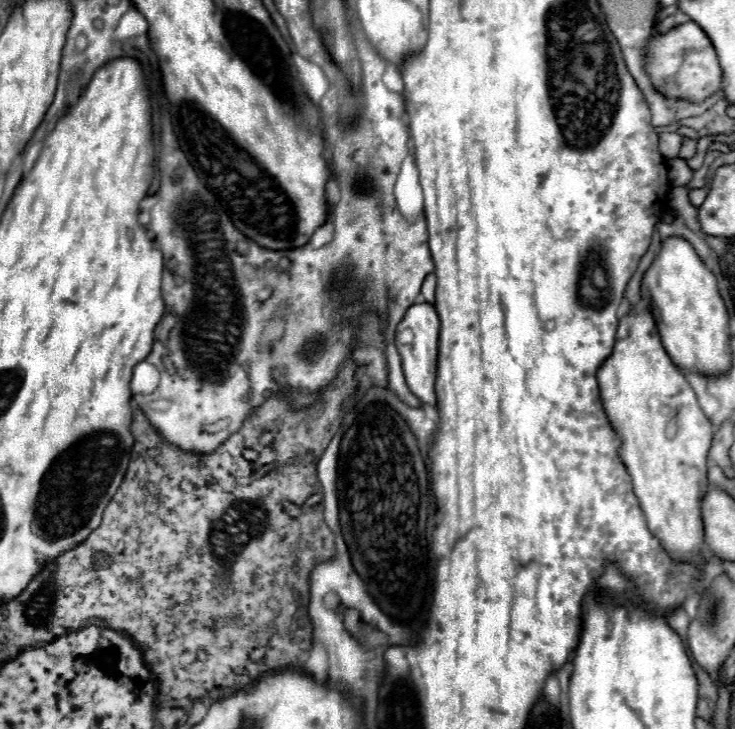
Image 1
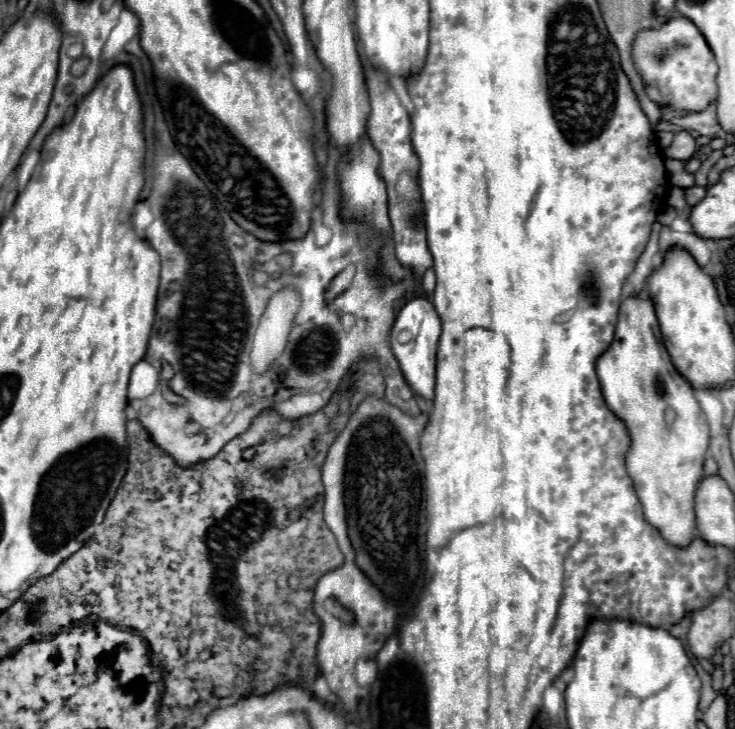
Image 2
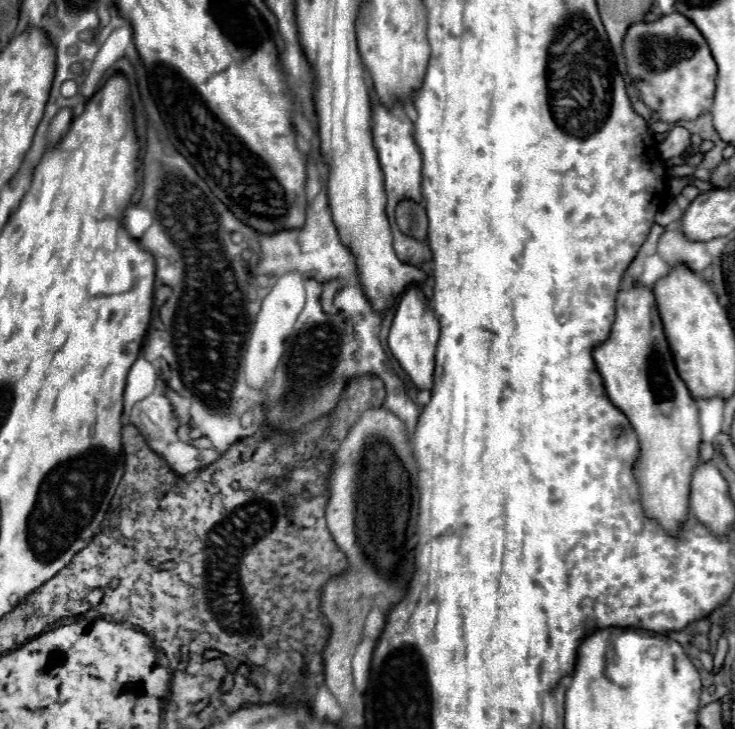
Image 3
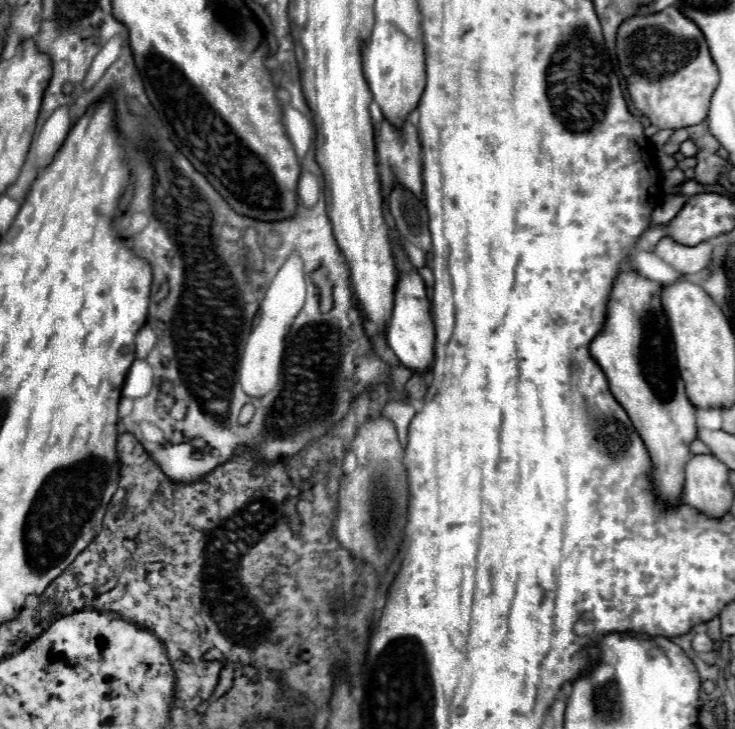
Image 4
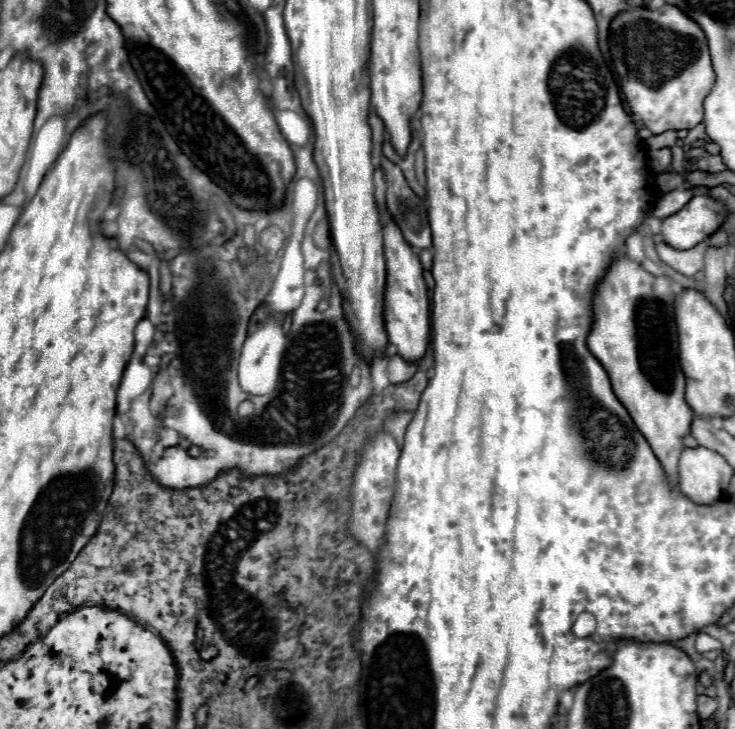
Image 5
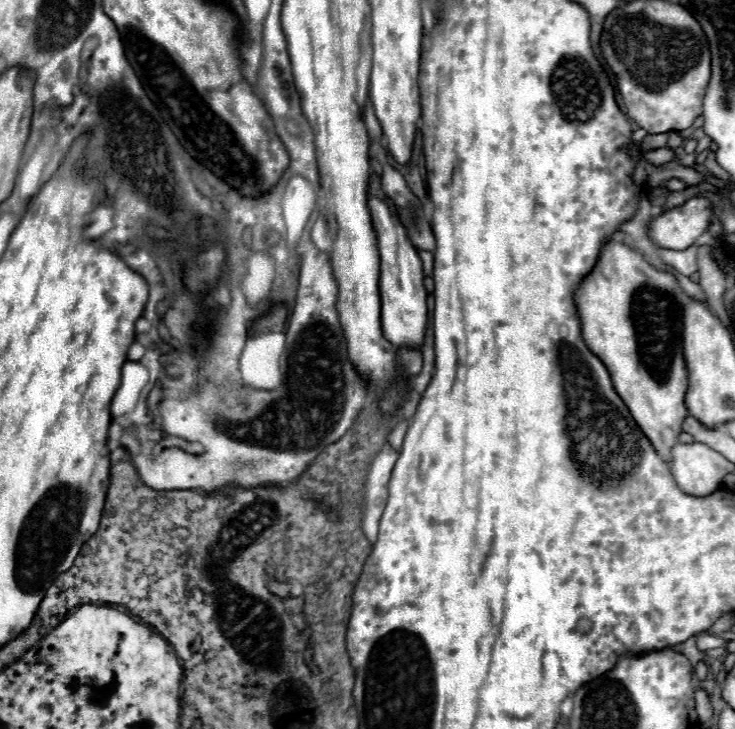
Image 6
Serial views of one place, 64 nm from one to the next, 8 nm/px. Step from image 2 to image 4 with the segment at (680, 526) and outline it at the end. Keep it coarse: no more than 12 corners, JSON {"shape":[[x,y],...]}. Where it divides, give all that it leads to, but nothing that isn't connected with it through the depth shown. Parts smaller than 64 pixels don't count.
{"shape":[[622,270],[590,354],[682,500],[696,408],[664,284]]}

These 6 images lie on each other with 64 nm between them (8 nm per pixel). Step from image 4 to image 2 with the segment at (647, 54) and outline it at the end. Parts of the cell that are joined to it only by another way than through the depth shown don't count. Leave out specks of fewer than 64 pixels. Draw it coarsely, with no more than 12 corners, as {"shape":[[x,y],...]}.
{"shape":[[688,18],[636,34],[650,100],[702,112],[718,64]]}

